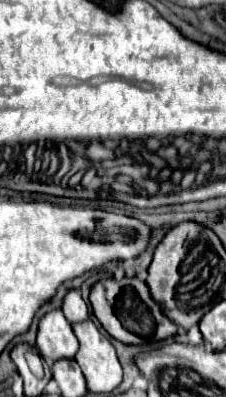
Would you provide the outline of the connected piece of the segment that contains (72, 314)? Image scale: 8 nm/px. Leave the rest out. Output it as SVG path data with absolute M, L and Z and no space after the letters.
M71 291L71 293L65 297L63 313L65 313L65 317L67 317L69 323L83 323L83 321L89 319L87 305L85 305L85 301L81 299L79 291Z

